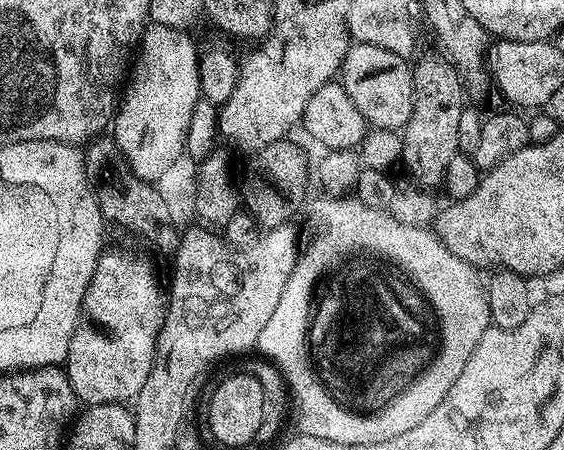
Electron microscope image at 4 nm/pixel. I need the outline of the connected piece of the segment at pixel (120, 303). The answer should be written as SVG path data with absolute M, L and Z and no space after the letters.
M109 255L101 256L94 271L94 279L84 296L84 313L87 319L76 326L76 333L70 339L66 372L70 387L74 387L77 402L89 405L115 405L128 403L142 391L146 375L150 375L152 352L156 349L156 340L164 322L166 297L162 285L156 282L154 274L146 267L127 265L124 261L115 261Z

